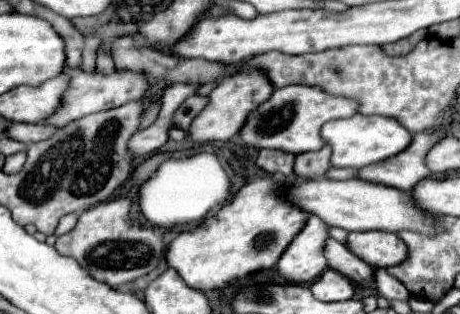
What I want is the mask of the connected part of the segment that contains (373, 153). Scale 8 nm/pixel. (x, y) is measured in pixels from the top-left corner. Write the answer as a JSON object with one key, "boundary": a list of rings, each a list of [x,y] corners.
{"boundary":[[[360,113],[348,119],[328,121],[322,127],[322,137],[332,147],[332,167],[354,167],[354,169],[362,169],[364,165],[372,165],[376,161],[394,157],[400,151],[404,151],[412,141],[408,129],[404,129],[398,121],[394,121],[394,117],[360,115]]]}

